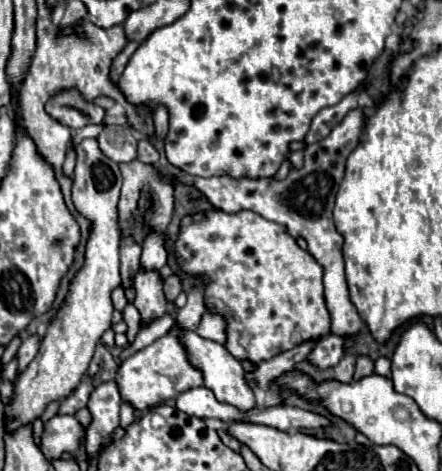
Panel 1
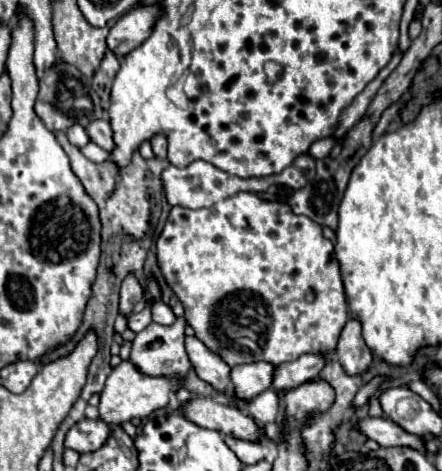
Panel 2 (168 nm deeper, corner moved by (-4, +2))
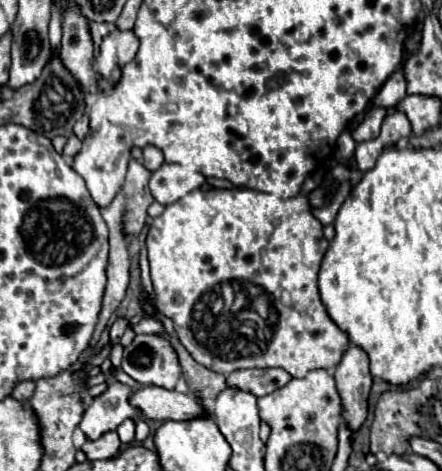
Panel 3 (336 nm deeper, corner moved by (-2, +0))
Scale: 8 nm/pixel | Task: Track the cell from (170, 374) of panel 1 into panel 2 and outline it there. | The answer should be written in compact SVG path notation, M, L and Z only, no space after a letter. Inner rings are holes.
M130 360L120 362L106 380L104 392L100 394L100 418L108 424L122 424L132 418L146 420L154 410L166 408L170 402L170 394L184 388L184 376L146 376L138 370Z

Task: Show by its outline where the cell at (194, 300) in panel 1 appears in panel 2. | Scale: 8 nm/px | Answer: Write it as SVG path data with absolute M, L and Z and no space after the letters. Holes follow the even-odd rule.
M180 316L172 326L160 326L150 322L132 340L130 360L140 372L150 376L184 376L190 370L188 356L184 352L184 328L186 318Z

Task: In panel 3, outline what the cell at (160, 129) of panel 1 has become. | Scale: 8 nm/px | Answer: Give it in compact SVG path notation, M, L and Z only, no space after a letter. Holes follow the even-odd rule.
M144 146L142 148L142 154L144 154L144 166L150 170L150 172L154 172L154 170L158 170L158 166L162 166L164 164L164 154L156 148L156 146Z

